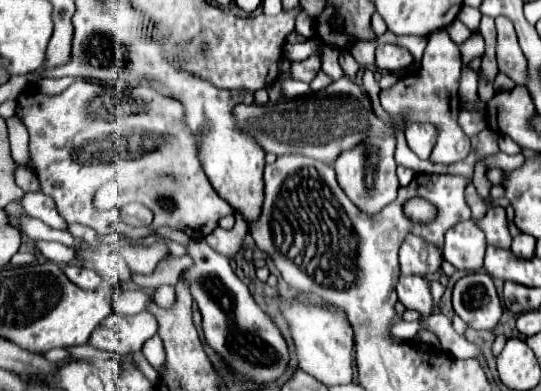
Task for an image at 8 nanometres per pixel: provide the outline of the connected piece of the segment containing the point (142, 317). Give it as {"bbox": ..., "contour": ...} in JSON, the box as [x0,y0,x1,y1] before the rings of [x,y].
{"bbox":[90,312,158,356],"contour":[[[140,312],[136,316],[110,314],[90,336],[90,346],[108,350],[118,356],[138,352],[142,344],[158,332],[154,314]]]}

